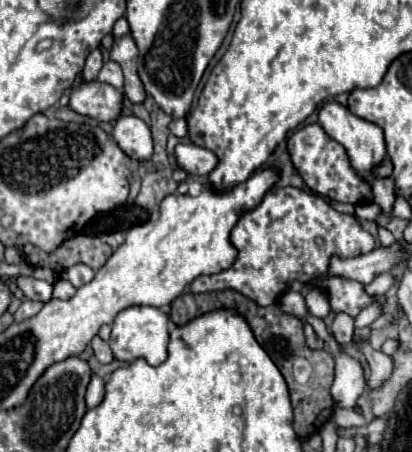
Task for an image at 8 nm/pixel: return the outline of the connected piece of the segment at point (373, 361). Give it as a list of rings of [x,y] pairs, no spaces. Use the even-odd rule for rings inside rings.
[[[367,342],[361,346],[361,352],[365,352],[369,368],[371,368],[371,374],[367,378],[367,388],[369,390],[379,390],[389,380],[389,376],[393,372],[393,362],[383,352],[373,350],[371,344],[367,344]]]

